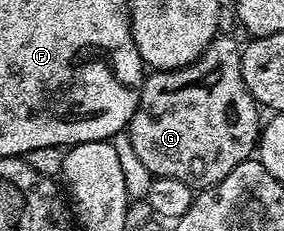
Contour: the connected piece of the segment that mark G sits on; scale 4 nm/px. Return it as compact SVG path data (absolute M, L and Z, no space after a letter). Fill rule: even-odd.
M219 34L215 36L214 41L206 47L204 54L200 54L200 58L196 58L196 62L192 62L188 66L177 68L171 72L151 71L149 75L143 79L142 87L138 94L138 108L135 110L134 116L128 125L128 135L132 142L133 149L136 150L137 157L140 158L140 161L148 168L154 178L175 179L178 182L186 183L187 186L193 190L201 190L211 188L214 184L219 184L228 174L232 174L232 170L236 170L236 166L240 166L240 162L251 159L251 157L255 155L256 145L260 135L258 112L260 113L260 105L252 98L248 86L244 86L240 44L237 44L230 36Z

